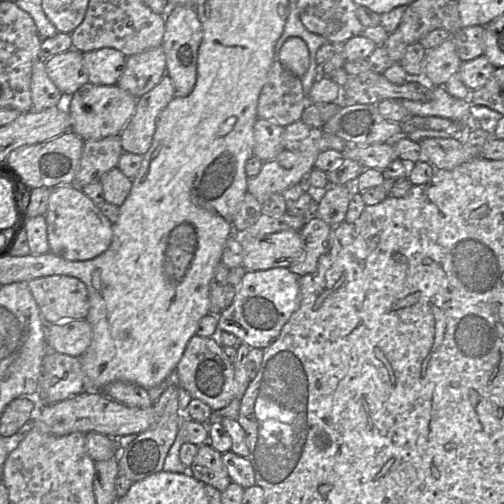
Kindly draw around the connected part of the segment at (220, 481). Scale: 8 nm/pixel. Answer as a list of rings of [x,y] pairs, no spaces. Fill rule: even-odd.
[[[209,443],[198,447],[197,454],[189,467],[189,473],[220,492],[226,490],[232,482],[222,462],[222,454],[212,448]]]

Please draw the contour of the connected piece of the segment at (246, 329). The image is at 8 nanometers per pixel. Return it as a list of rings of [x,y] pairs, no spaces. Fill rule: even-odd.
[[[286,267],[246,271],[232,303],[218,315],[218,332],[232,333],[252,348],[268,347],[299,307],[299,277]]]

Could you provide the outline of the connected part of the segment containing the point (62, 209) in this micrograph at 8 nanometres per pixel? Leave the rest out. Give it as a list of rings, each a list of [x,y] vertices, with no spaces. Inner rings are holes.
[[[76,184],[58,185],[53,188],[44,216],[49,252],[63,259],[69,261],[94,259],[104,253],[112,242],[112,223]]]

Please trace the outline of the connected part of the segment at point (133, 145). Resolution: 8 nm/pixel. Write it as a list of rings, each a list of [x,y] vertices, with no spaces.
[[[165,74],[149,92],[137,98],[135,112],[118,136],[123,152],[142,156],[147,152],[158,115],[175,96],[172,80]]]

